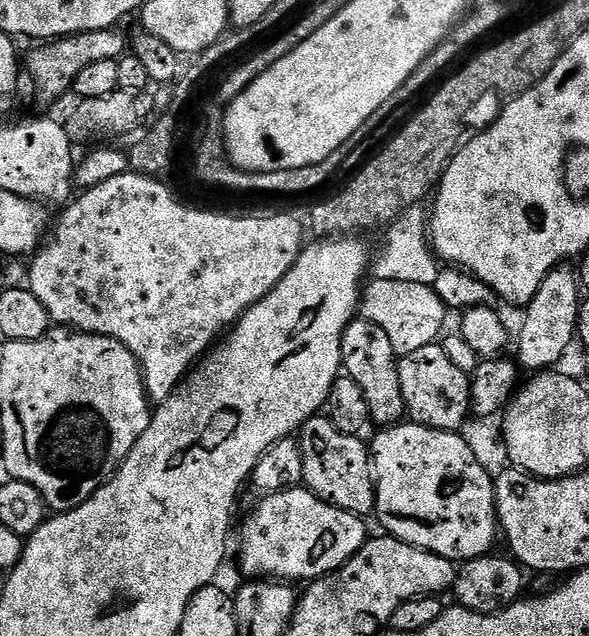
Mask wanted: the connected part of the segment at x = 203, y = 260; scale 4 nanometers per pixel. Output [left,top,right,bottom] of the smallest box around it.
[26,173,306,405]

